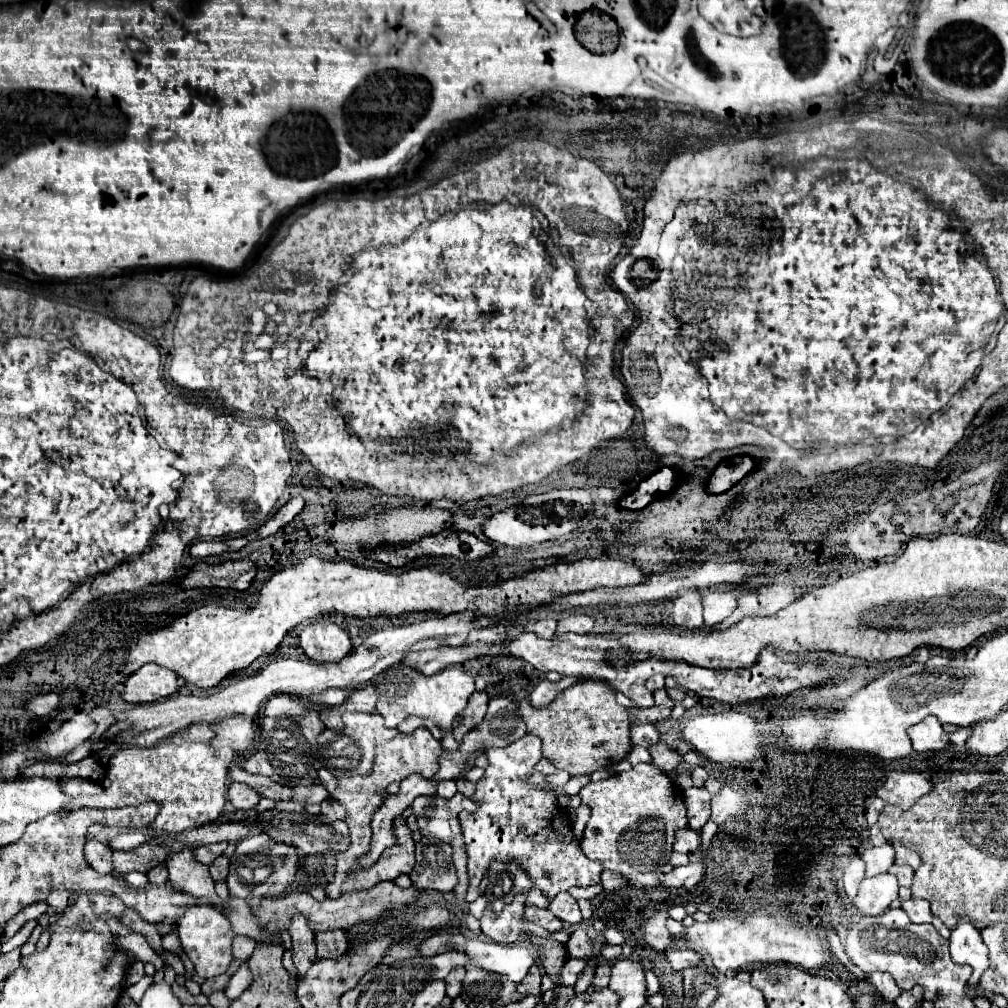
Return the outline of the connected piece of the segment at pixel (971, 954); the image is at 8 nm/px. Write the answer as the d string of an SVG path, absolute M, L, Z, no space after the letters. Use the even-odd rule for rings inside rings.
M959 921L951 931L951 959L955 963L967 963L973 967L969 985L977 985L981 973L987 969L987 945L983 943L979 931L969 921Z

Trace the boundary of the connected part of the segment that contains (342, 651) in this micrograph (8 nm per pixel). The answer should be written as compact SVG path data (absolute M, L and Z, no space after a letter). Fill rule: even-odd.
M317 621L301 629L301 647L317 663L335 663L351 653L349 635L331 621Z

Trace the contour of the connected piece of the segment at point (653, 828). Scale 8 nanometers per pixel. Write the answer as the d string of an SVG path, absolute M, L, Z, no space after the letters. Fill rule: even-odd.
M639 763L627 773L585 785L579 797L593 811L581 839L583 853L623 875L635 889L657 889L659 873L673 853L675 831L687 827L683 789L677 789L663 773L653 773L651 765Z

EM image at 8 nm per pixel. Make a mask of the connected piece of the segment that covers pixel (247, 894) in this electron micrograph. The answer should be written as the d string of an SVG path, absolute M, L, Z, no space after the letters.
M249 835L237 843L237 851L231 857L227 885L233 897L249 901L251 897L279 897L293 883L299 869L299 855L291 845L275 843L269 835Z

